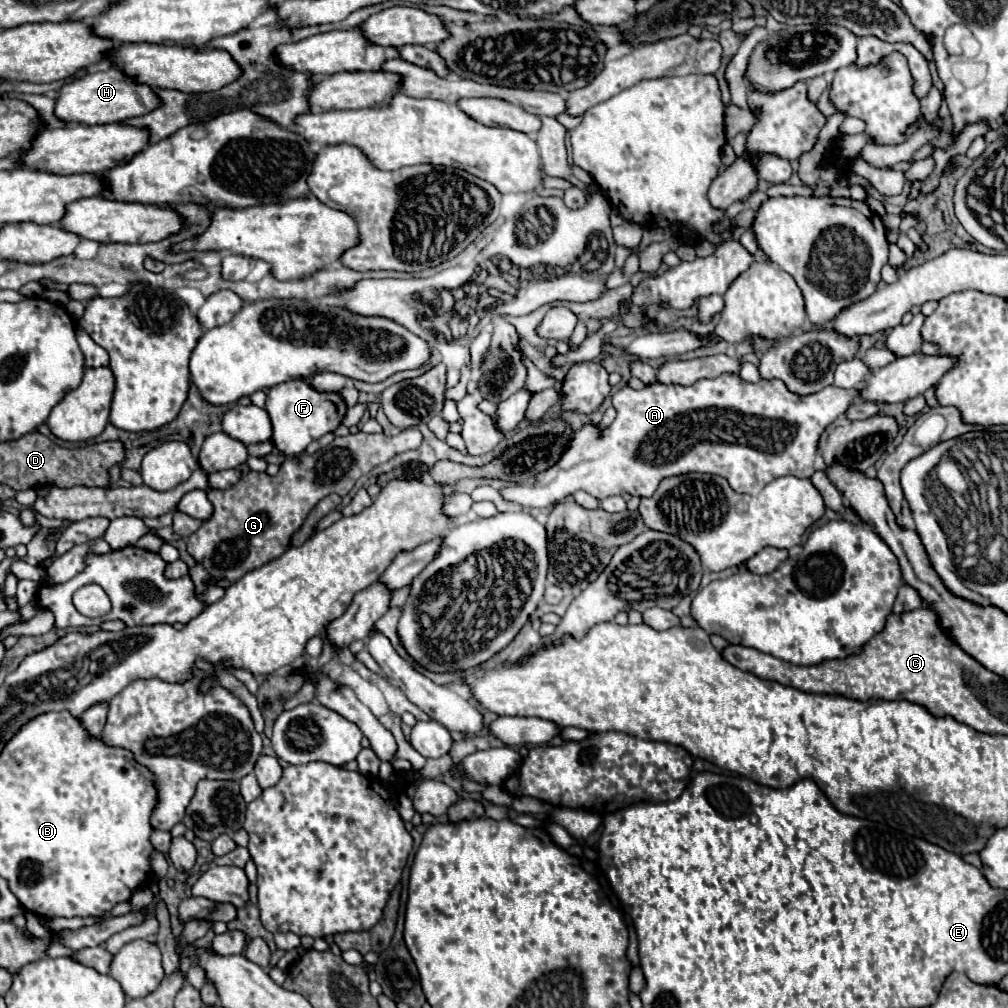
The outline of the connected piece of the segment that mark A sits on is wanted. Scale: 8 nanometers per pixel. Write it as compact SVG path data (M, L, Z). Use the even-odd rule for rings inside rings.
M720 375L716 379L700 379L690 387L682 385L646 385L636 391L632 387L622 387L612 395L612 405L618 415L610 427L602 429L596 423L586 423L570 439L564 455L544 473L536 477L534 483L526 487L508 483L500 493L508 503L520 507L552 507L566 495L576 491L586 491L596 499L606 499L610 495L630 493L636 497L652 497L662 479L684 475L684 473L710 473L720 475L736 493L758 495L770 481L792 475L810 479L816 471L816 443L824 429L838 419L848 405L856 401L856 391L860 389L840 389L826 387L812 395L792 395L780 379L762 379L758 383L744 383L738 375Z

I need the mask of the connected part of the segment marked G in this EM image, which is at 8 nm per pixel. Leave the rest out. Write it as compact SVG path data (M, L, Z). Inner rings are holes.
M404 429L396 437L388 437L384 433L368 435L368 433L358 431L356 435L336 437L330 445L318 449L312 457L298 455L294 459L286 459L276 477L270 477L266 473L248 471L246 475L240 477L240 483L232 485L230 489L224 489L224 491L212 489L212 491L208 491L208 501L212 503L214 513L210 515L208 521L204 521L204 525L196 533L192 533L188 537L188 553L214 579L218 579L218 581L238 581L248 571L254 571L256 567L262 567L264 563L270 563L272 559L278 559L290 547L292 533L304 523L310 509L322 497L326 497L330 493L338 493L340 497L346 495L362 475L370 473L376 465L386 463L388 459L392 459L398 453L406 453L410 449L416 449L420 445L420 439L422 439L422 435L416 429Z

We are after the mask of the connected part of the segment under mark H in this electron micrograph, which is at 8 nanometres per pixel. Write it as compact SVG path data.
M108 67L90 71L84 77L66 83L60 89L60 97L56 101L56 115L68 123L98 125L98 123L120 123L130 117L146 115L156 107L160 107L160 99L156 99L154 87L148 87L146 83L136 83L136 79L128 79L124 71Z

